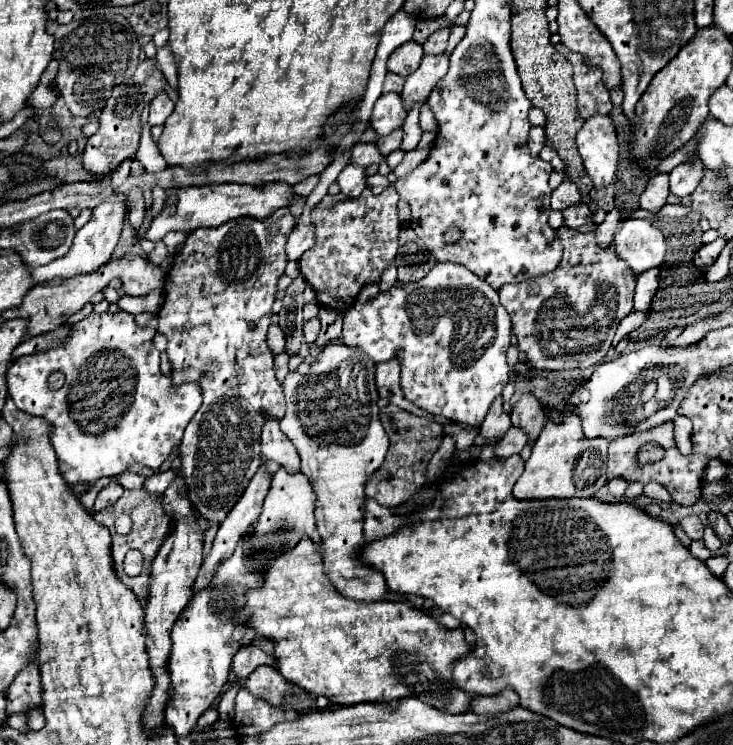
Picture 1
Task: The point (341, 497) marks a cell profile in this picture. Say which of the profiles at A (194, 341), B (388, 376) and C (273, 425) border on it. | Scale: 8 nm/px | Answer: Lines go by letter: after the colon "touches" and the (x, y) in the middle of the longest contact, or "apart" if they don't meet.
A: touches (284, 400)
B: touches (374, 380)
C: touches (291, 443)

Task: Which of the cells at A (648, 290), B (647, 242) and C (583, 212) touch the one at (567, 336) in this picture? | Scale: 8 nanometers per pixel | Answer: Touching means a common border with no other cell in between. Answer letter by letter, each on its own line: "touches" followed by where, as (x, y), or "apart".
A: touches (634, 293)
B: touches (623, 259)
C: touches (578, 229)

